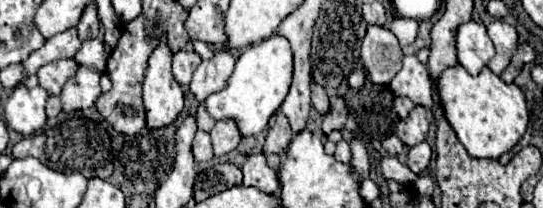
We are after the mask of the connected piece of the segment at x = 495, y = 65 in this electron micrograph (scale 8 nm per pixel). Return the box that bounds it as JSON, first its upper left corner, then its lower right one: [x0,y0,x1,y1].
[487,21,517,75]

